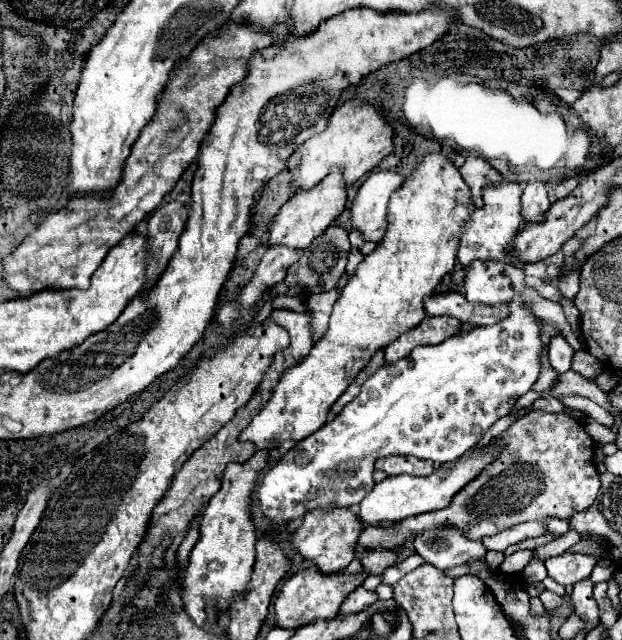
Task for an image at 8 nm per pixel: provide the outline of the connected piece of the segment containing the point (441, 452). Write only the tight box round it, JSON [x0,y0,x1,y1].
[258,301,540,523]

